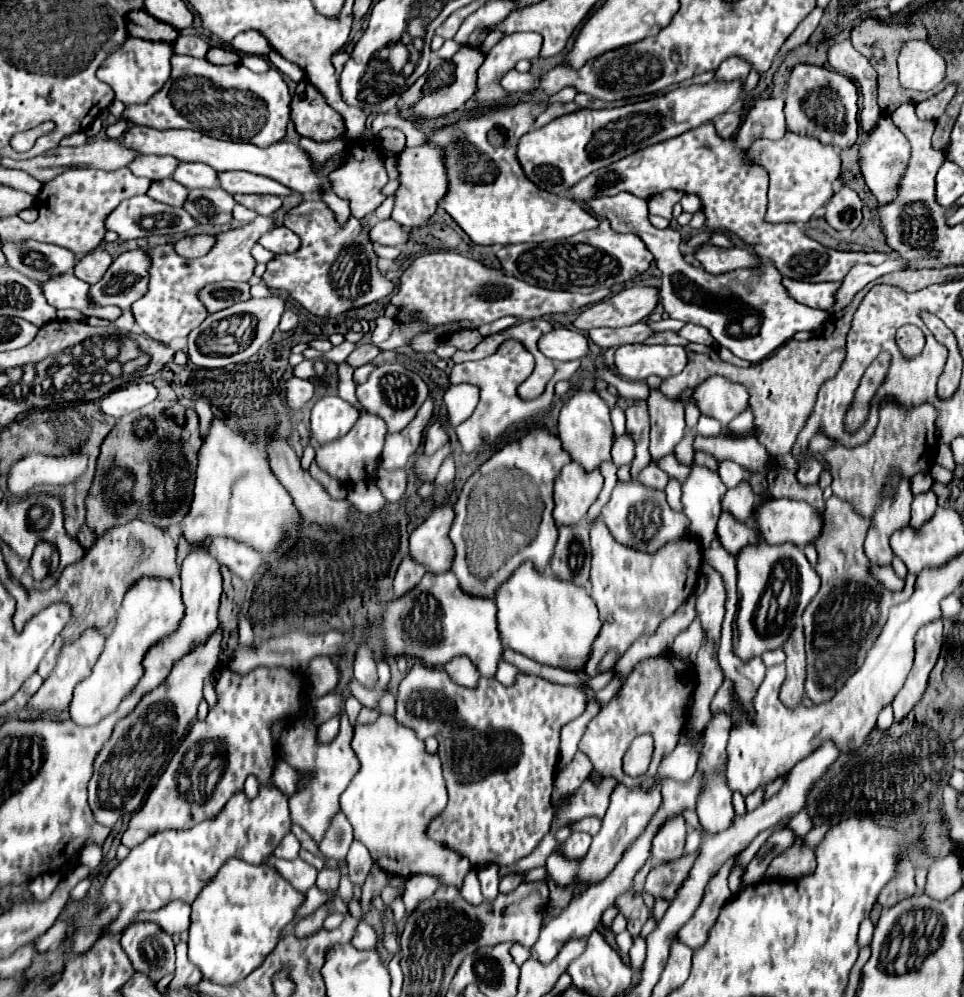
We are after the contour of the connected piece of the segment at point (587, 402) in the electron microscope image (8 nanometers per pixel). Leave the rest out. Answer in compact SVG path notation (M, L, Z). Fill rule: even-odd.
M578 389L560 409L558 417L558 437L562 447L572 455L576 463L580 463L586 471L598 469L600 463L610 461L610 447L612 447L612 423L610 423L610 409L604 399L596 391Z

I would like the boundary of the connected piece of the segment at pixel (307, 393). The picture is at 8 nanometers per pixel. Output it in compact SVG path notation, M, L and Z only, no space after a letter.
M294 377L294 379L286 381L286 395L288 395L290 407L300 409L314 395L314 383Z

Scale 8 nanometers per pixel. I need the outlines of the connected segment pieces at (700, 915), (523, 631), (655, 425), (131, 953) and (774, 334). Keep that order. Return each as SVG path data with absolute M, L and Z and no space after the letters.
M732 855L722 867L720 871L710 879L710 883L704 889L704 897L698 905L698 909L694 911L694 915L688 919L688 923L678 931L678 939L682 943L686 943L688 947L696 949L706 941L706 935L712 927L712 923L716 921L720 909L724 907L724 903L732 897L730 889L728 889L728 875L730 869L734 867L738 855Z
M522 563L502 585L496 587L498 631L506 649L522 653L538 663L580 671L590 653L590 645L600 631L594 601L586 589L552 575L536 571L532 563Z
M650 391L648 397L650 413L650 455L652 461L660 461L664 455L672 453L684 435L685 403L678 399L668 399L660 391Z
M132 923L124 929L120 945L132 961L132 967L160 981L174 971L174 941L154 923Z
M628 193L614 197L596 197L588 201L598 217L606 217L614 231L638 235L648 251L654 255L656 267L662 271L660 297L664 311L672 319L684 323L696 323L708 329L720 347L730 349L736 357L750 363L758 363L774 353L780 345L792 339L798 331L816 331L822 327L828 313L812 309L794 301L782 285L782 275L770 259L764 259L760 267L736 269L724 275L712 275L702 267L694 267L678 249L680 233L666 227L656 229L648 219L648 203Z

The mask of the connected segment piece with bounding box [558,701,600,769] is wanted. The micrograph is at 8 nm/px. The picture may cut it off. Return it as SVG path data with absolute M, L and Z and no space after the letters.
M590 701L584 709L584 713L576 719L572 719L570 723L566 723L560 731L560 759L558 759L558 769L564 769L576 755L578 751L578 743L590 723L592 717L596 717L596 713L600 711L600 703Z

